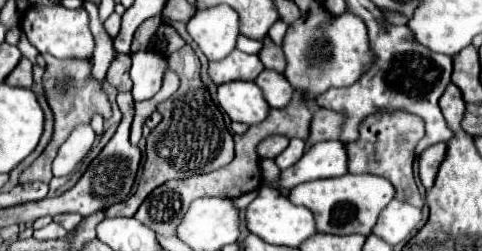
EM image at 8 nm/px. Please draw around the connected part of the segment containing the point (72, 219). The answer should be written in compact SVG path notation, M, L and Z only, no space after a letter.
M59 214L59 216L53 216L53 222L61 224L67 232L71 232L79 224L79 220L81 220L79 214Z

